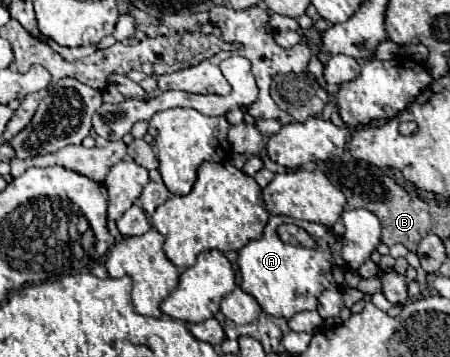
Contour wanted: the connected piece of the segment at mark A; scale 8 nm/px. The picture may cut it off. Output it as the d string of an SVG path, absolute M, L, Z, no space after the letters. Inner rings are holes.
M284 215L270 217L262 239L250 241L246 247L242 247L238 251L236 263L240 269L242 291L252 295L268 315L284 319L292 319L296 313L306 309L316 309L316 301L322 291L340 289L344 285L346 271L344 261L340 257L340 237L336 237L332 229L316 223L302 223ZM284 223L296 225L304 229L308 235L314 235L314 247L284 243L278 235L278 227Z

